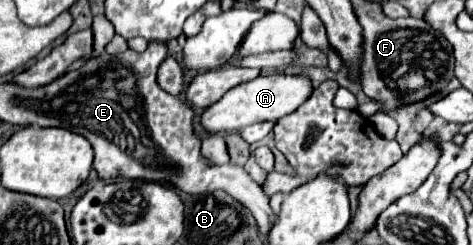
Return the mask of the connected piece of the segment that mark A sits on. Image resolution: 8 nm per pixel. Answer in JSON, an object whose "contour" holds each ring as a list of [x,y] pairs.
{"contour":[[[260,74],[258,78],[240,84],[238,88],[232,88],[230,92],[226,92],[226,96],[222,100],[218,100],[216,104],[212,104],[204,114],[202,114],[202,126],[208,132],[234,132],[234,130],[242,130],[250,124],[256,122],[276,122],[282,116],[294,112],[302,102],[306,102],[312,94],[312,82],[308,76],[304,74],[296,74],[296,76],[288,76],[288,74]]]}

